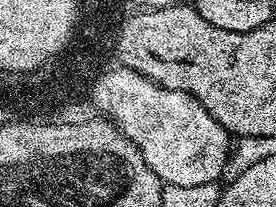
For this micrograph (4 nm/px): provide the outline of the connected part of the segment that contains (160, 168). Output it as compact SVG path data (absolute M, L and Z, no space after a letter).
M115 68L116 70L108 70L96 83L92 86L92 102L97 106L101 115L107 116L120 131L123 132L131 140L136 147L142 152L142 160L146 160L146 164L150 167L156 175L160 177L160 181L165 186L181 186L182 188L190 188L194 184L210 184L211 182L219 183L220 177L223 179L226 174L226 167L228 165L228 156L234 145L233 139L230 137L226 128L219 126L210 116L210 112L206 112L206 108L202 108L202 104L194 96L190 96L181 90L171 90L165 86L157 86L146 76L142 76L133 70L125 70L123 68Z

